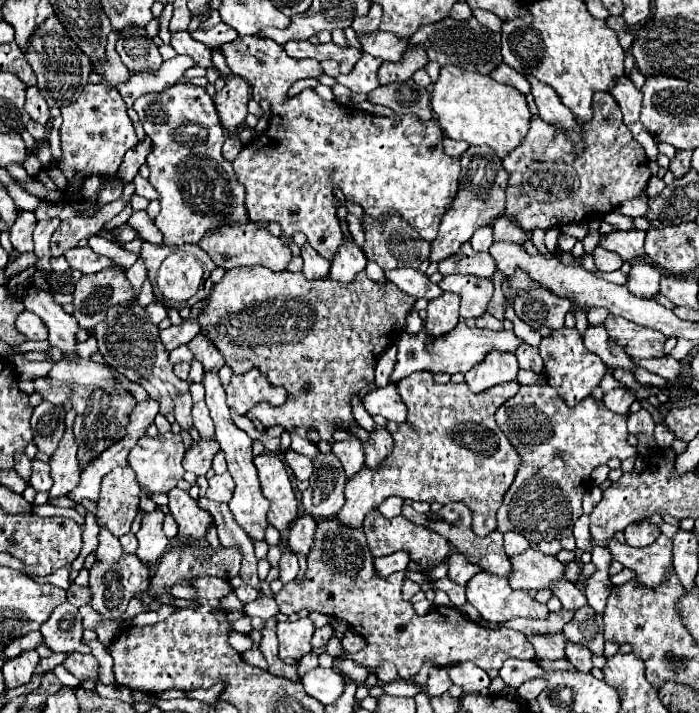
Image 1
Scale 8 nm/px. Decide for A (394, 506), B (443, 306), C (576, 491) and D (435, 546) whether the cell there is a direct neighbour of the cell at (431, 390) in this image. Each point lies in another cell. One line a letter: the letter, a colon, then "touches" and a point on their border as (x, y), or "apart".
A: touches (388, 497)
B: apart
C: touches (512, 446)
D: touches (366, 515)

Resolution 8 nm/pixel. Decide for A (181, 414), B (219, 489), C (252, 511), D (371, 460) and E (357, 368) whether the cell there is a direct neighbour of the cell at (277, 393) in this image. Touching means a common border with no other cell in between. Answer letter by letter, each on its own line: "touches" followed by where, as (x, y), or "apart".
A: apart
B: apart
C: touches (225, 399)
D: apart
E: touches (268, 382)

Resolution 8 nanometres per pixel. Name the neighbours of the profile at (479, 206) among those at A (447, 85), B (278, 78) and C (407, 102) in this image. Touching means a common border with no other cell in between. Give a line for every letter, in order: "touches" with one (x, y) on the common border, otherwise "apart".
A: touches (490, 148)
B: touches (451, 202)
C: apart

